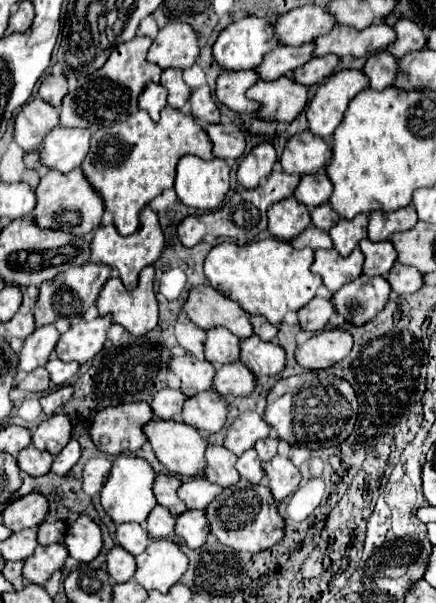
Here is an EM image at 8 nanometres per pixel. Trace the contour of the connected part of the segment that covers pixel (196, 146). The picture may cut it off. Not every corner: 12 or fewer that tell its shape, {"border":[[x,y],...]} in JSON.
{"border":[[138,111],[92,133],[80,169],[132,235],[188,153],[212,159],[192,115]]}

